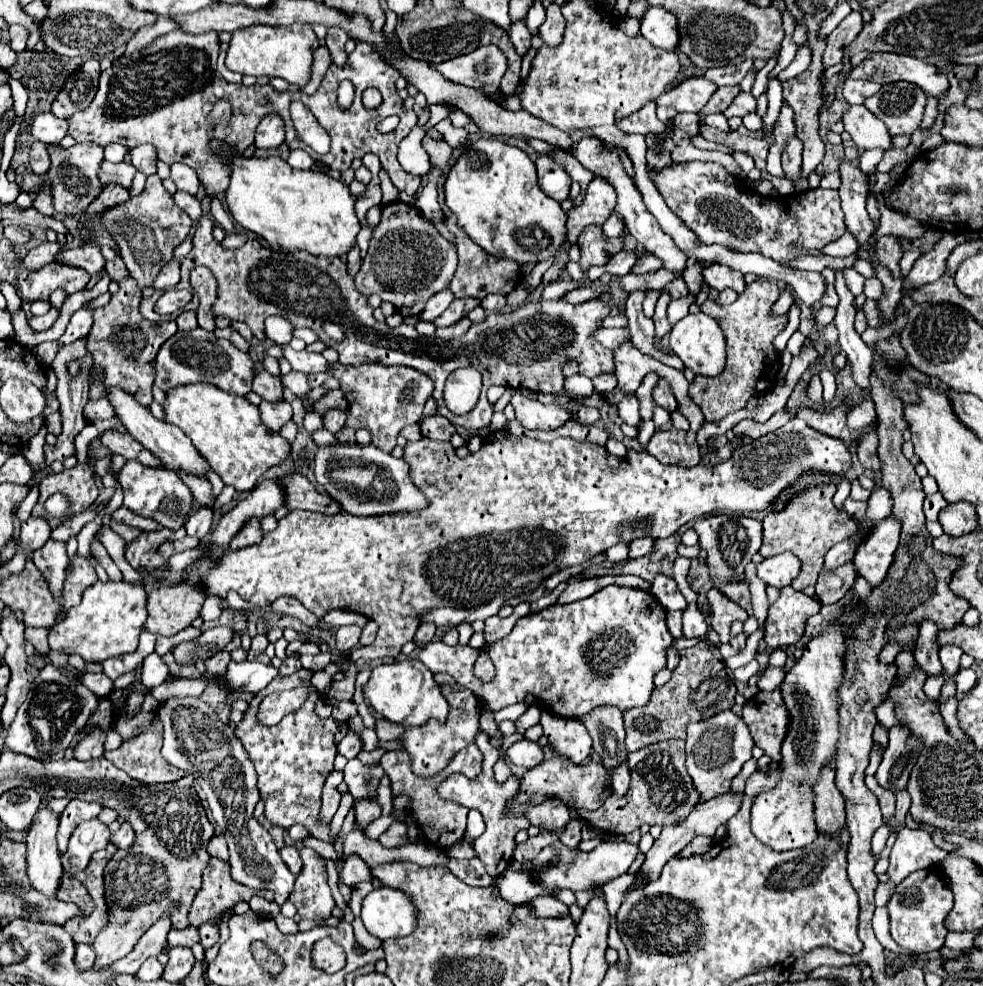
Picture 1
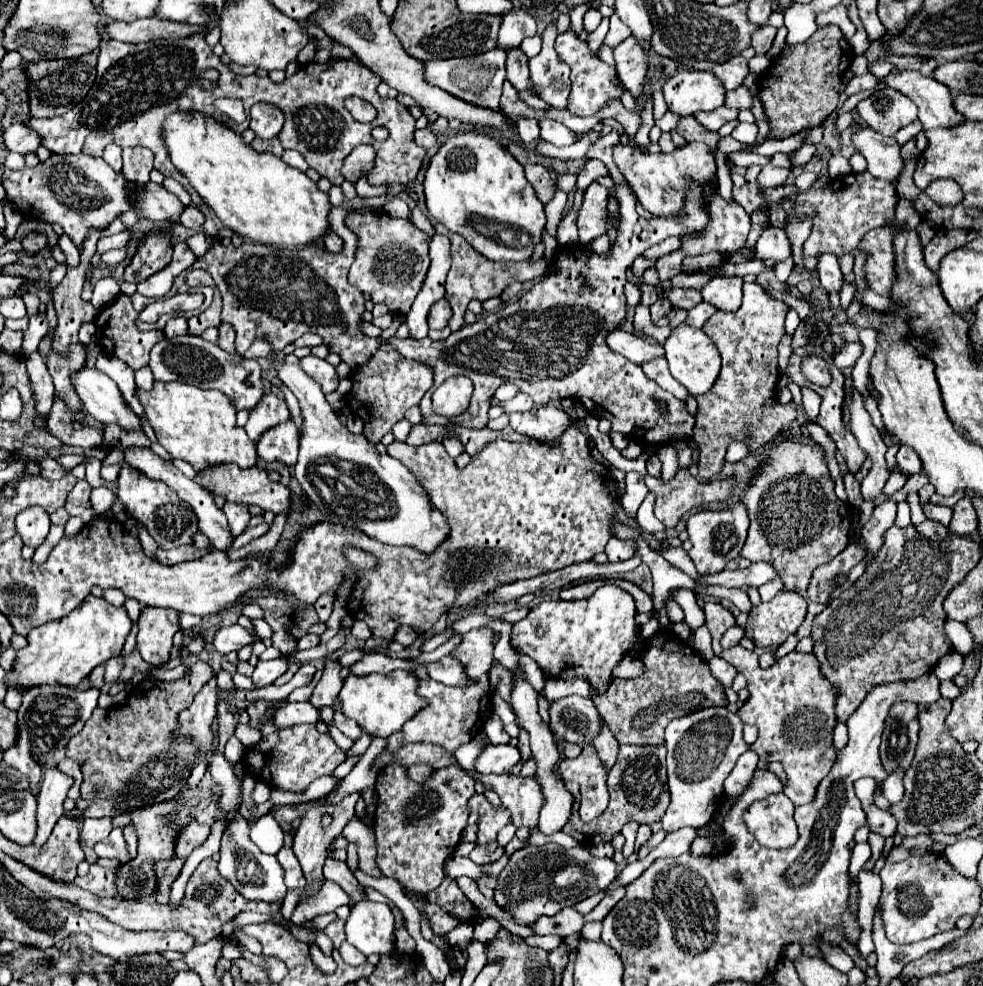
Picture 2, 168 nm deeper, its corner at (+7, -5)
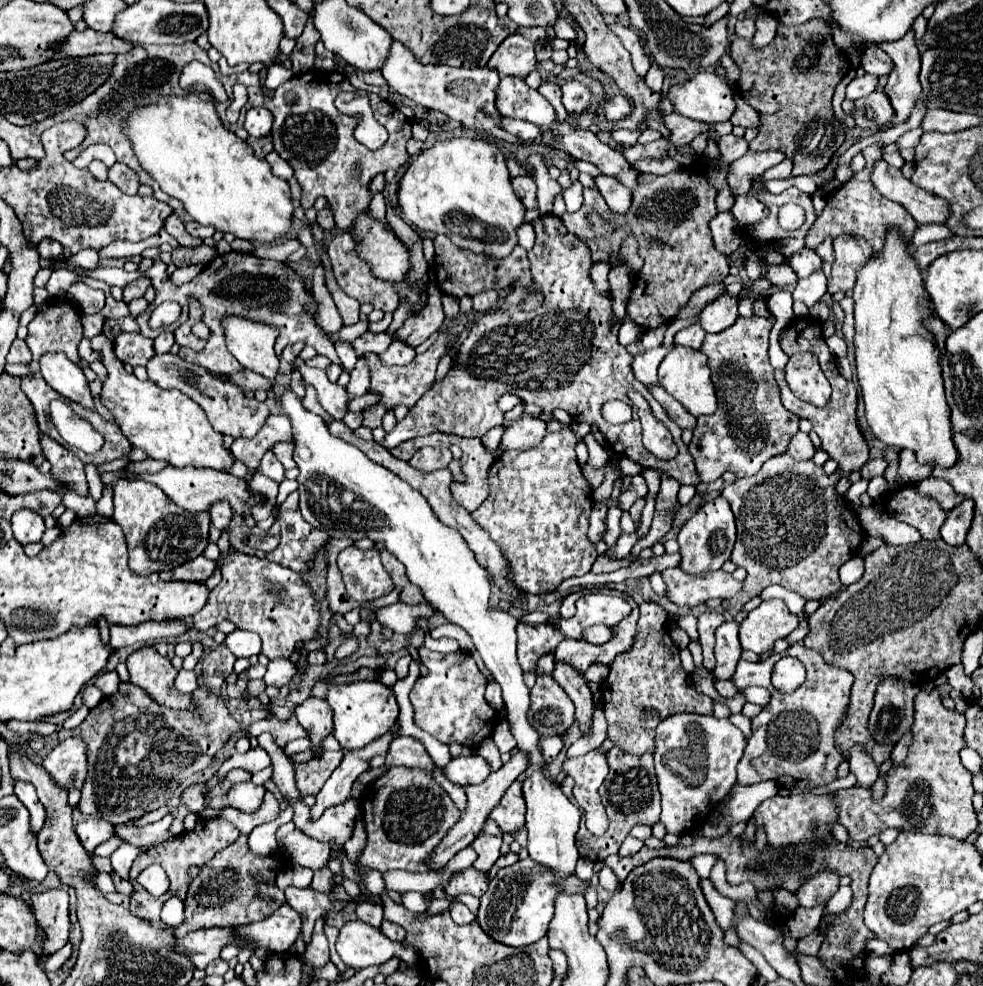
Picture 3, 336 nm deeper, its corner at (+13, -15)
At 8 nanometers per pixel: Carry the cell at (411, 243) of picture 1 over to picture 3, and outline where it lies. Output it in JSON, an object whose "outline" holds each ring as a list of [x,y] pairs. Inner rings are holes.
{"outline":[[[337,232],[337,236],[333,236],[333,240],[329,242],[327,254],[329,254],[329,258],[331,258],[337,284],[339,284],[339,288],[341,288],[347,296],[355,298],[360,304],[373,304],[375,308],[379,308],[379,310],[383,310],[383,312],[395,312],[395,308],[399,306],[399,296],[397,296],[397,292],[395,292],[393,288],[389,288],[387,282],[377,280],[377,278],[371,274],[369,266],[357,256],[357,252],[355,252],[355,242],[353,242],[353,238],[351,238],[349,232]]]}

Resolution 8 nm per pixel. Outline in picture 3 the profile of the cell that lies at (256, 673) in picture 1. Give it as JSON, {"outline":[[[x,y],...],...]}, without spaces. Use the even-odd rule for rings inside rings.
{"outline":[[[277,658],[277,660],[269,660],[267,674],[263,680],[269,686],[283,688],[283,686],[289,686],[293,682],[293,676],[297,674],[299,674],[299,668],[289,658]]]}

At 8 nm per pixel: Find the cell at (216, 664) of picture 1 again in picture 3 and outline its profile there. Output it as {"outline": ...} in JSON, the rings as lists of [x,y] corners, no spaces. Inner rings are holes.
{"outline":[[[121,682],[115,694],[105,696],[99,706],[91,708],[89,716],[79,728],[73,732],[59,732],[59,740],[79,736],[89,748],[89,772],[81,790],[79,810],[89,816],[101,816],[111,824],[137,820],[173,798],[175,788],[185,778],[205,770],[217,752],[239,730],[245,730],[251,736],[269,732],[281,748],[293,738],[307,738],[301,726],[297,732],[295,716],[287,721],[273,716],[270,720],[263,719],[243,726],[229,714],[225,702],[207,692],[203,686],[193,692],[193,700],[199,706],[197,712],[171,710],[153,702],[131,682]]]}

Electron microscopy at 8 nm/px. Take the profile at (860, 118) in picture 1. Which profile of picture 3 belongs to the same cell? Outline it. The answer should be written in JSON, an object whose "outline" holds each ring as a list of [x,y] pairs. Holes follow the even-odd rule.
{"outline":[[[885,160],[875,164],[871,180],[881,196],[899,202],[917,224],[945,224],[951,216],[951,206],[947,200],[921,190],[907,180],[901,170],[891,168]]]}

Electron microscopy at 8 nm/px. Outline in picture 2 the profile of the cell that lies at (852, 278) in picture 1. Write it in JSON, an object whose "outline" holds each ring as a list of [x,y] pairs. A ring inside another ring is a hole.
{"outline":[[[819,254],[819,284],[827,290],[827,292],[841,292],[843,288],[843,274],[839,270],[839,262],[835,254]]]}

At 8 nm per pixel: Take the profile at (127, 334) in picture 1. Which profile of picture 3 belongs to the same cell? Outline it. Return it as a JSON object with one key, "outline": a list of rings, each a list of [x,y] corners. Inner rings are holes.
{"outline":[[[119,334],[113,340],[115,346],[115,354],[121,362],[129,362],[131,366],[145,366],[153,356],[153,340],[145,338],[145,336],[137,336],[137,334]]]}

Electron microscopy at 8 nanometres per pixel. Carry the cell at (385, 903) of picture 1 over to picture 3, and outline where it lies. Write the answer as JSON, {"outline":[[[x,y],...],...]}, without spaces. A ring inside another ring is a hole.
{"outline":[[[361,920],[345,922],[337,938],[337,952],[341,960],[355,970],[379,966],[389,958],[399,958],[409,968],[417,963],[417,951],[412,946],[389,940],[381,930]]]}

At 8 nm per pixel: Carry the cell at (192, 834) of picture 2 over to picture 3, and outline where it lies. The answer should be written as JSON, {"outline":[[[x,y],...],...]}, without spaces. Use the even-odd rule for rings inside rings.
{"outline":[[[167,814],[165,818],[161,818],[153,824],[147,824],[147,826],[135,826],[133,822],[117,824],[113,830],[113,836],[121,838],[123,842],[137,844],[137,846],[157,846],[163,840],[171,838],[171,834],[169,834],[171,820],[173,820],[173,816]]]}

